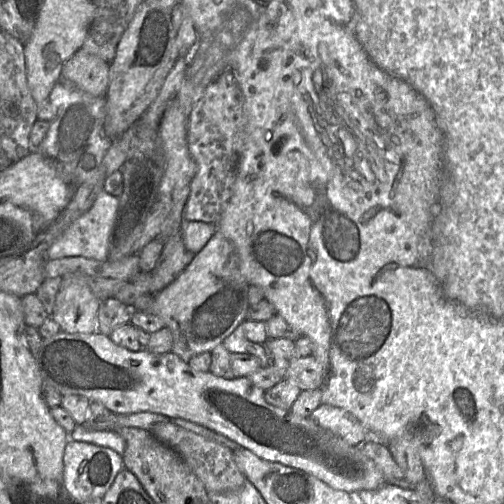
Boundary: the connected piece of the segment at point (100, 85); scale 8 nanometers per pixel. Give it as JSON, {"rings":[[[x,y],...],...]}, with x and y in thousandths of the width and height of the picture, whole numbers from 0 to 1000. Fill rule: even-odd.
{"rings":[[[161,95],[129,125],[121,159],[183,190],[210,192],[216,141],[216,125]]]}

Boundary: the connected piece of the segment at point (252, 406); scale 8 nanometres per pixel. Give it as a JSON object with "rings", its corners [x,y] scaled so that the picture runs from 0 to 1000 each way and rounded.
{"rings":[[[119,655],[103,669],[83,671],[65,706],[85,762],[105,768],[121,786],[165,786],[232,823],[302,817],[375,833],[448,865],[518,911],[601,933],[657,968],[698,984],[718,972],[746,972],[764,960],[762,944],[744,919],[712,893],[714,885],[688,881],[667,861],[627,841],[615,825],[583,825],[575,815],[534,802],[524,788],[526,776],[506,766],[492,748],[446,752],[417,736],[389,736],[339,696],[323,702],[308,702],[292,692],[260,696],[230,685],[214,667],[196,659],[133,661]]]}

